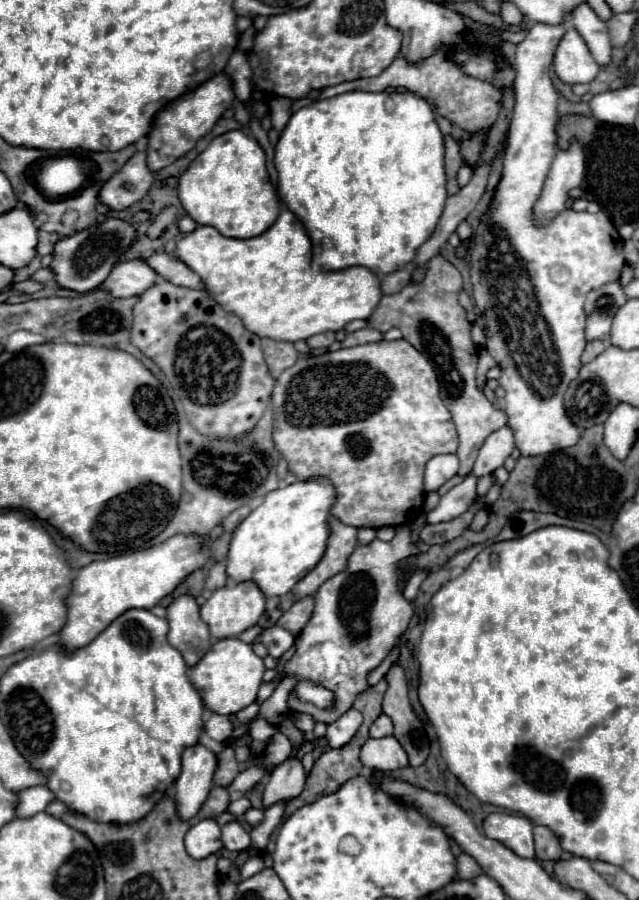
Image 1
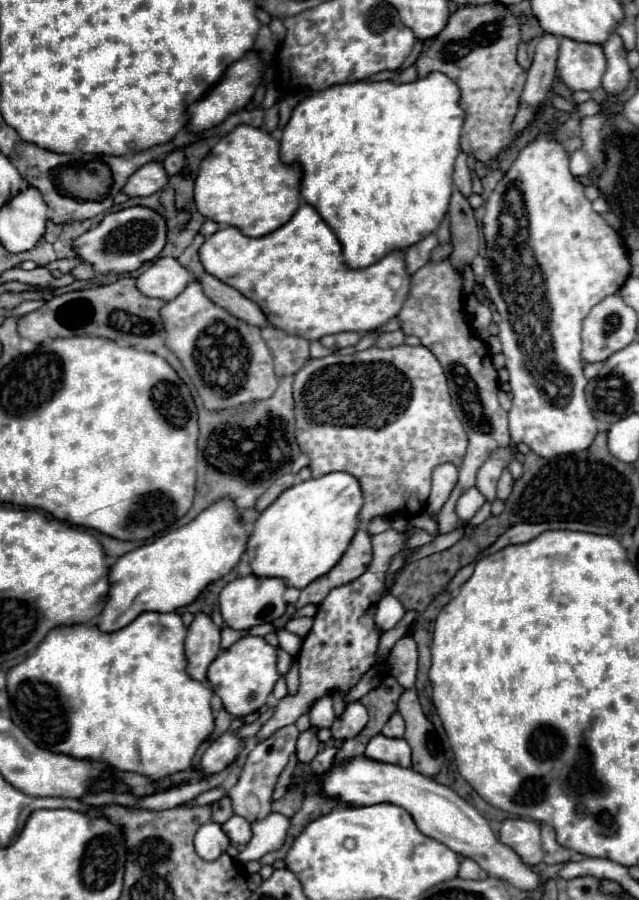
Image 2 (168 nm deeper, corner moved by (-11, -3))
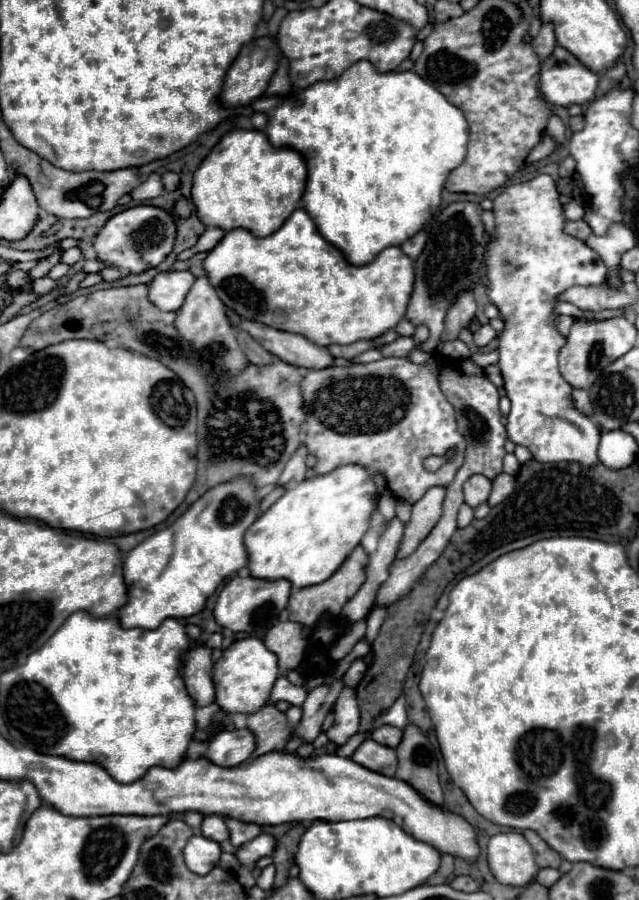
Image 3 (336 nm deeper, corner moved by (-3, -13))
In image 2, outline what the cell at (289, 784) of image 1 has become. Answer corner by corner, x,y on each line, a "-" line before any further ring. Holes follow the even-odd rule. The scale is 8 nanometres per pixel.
309,727
307,731
299,733
299,739
297,739
297,757
301,763
309,763
315,755
317,755
317,747
319,747
319,727

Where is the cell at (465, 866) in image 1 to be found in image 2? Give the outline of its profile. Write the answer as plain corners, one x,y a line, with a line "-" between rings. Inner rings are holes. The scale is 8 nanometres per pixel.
463,859
461,867
459,867
459,877
461,879
487,879
489,875
471,859

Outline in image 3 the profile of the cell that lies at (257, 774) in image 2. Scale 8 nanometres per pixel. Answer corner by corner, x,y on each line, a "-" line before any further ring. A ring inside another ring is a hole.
225,817
225,823
229,827
233,847
239,847
241,843
247,843
261,833
261,827
255,825
255,823
245,823
245,821
239,821
239,819
233,819
233,817

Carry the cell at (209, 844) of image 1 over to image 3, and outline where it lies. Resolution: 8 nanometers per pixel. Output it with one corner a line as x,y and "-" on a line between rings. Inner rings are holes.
193,835
185,845
185,863
197,875
207,875
219,863
219,855
219,843
203,835

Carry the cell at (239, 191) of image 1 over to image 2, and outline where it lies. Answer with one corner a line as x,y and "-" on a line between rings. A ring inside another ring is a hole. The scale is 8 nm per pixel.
237,125
201,161
199,177
195,179
195,205
201,215
205,215
207,219
219,225
239,227
249,237
263,237
279,229
281,225
285,225
291,219
291,215
297,211
301,203
299,187
301,187
301,167
285,165
281,161
279,141
273,139
263,129
251,127
251,125

